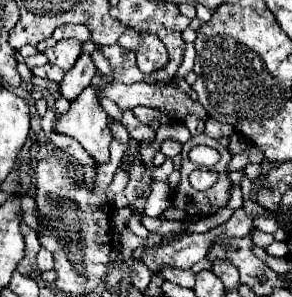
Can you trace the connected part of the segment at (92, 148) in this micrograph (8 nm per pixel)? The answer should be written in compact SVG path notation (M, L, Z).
M96 87L84 89L78 99L70 103L70 109L58 115L54 131L74 137L96 163L106 163L106 159L110 159L108 145L112 133L108 129L108 113L100 107L96 97Z

